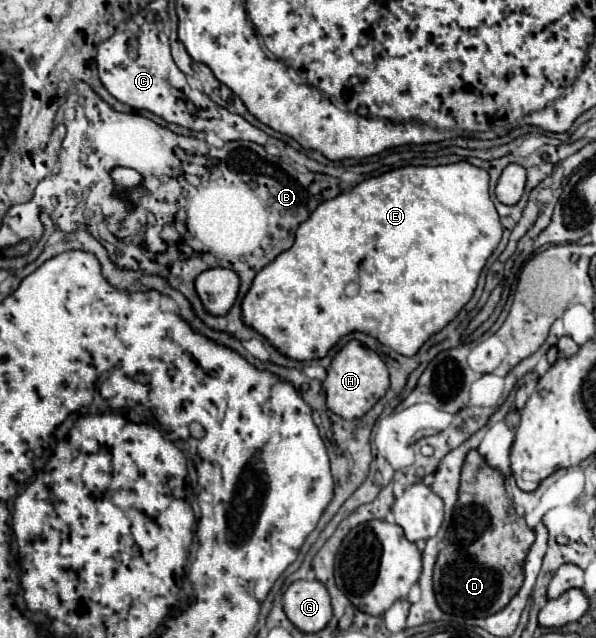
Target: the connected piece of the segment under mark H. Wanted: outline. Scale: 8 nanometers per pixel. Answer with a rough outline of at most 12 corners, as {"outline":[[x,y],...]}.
{"outline":[[349,341],[331,361],[327,407],[359,419],[389,389],[375,351]]}

